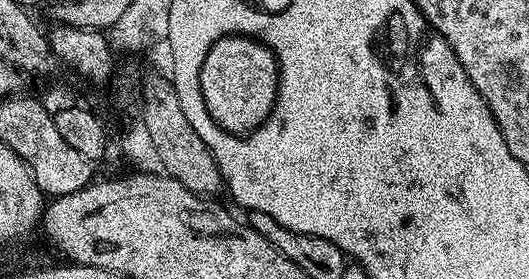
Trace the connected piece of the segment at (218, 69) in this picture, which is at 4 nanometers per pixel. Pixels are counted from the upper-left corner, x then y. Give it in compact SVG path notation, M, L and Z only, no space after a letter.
M226 36L221 42L213 42L197 79L199 88L203 88L209 118L225 130L232 129L234 136L245 136L255 132L269 118L269 110L273 110L280 82L279 64L261 41L251 36Z

